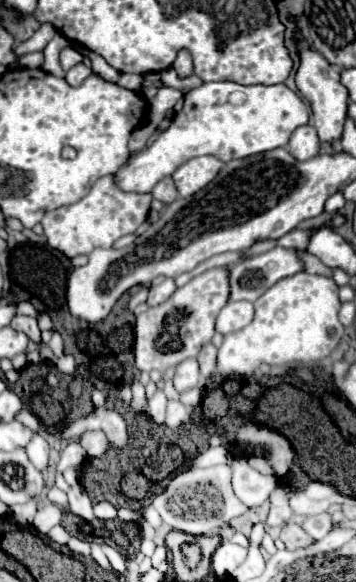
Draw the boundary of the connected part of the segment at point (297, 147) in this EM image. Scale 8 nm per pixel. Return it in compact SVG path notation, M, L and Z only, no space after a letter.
M312 125L298 127L286 145L286 151L290 151L290 155L294 155L294 159L298 161L312 159L314 155L318 155L318 149L320 149L320 139Z

